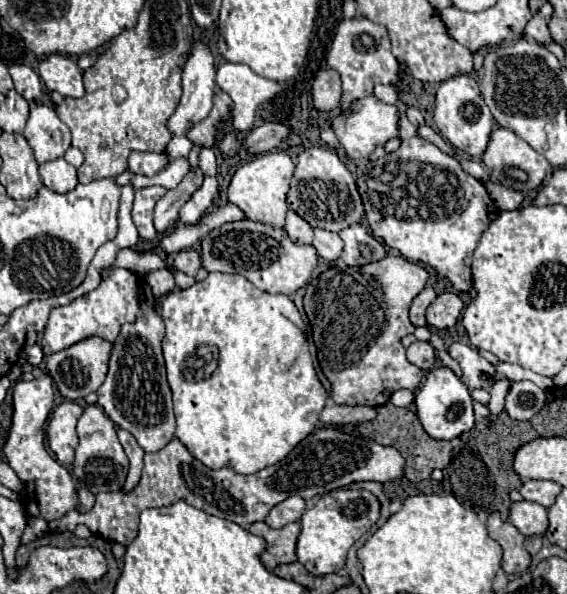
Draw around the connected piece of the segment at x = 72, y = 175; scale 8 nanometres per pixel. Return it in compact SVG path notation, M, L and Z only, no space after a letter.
M64 158L42 164L40 178L46 188L50 188L52 192L58 192L58 194L70 192L78 184L76 182L76 168L70 166Z

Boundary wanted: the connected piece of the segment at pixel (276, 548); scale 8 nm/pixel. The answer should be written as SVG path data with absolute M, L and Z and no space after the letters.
M254 522L248 530L256 536L262 536L268 542L266 552L262 554L262 562L270 572L280 564L296 562L296 540L300 534L298 522L286 524L280 530L274 530L264 522Z

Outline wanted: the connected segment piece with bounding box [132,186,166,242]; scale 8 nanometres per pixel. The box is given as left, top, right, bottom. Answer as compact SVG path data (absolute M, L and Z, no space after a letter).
M152 186L152 188L142 188L134 196L134 206L132 206L132 220L138 228L138 234L144 242L156 240L156 228L152 224L152 214L154 214L154 204L158 198L166 194L166 188Z

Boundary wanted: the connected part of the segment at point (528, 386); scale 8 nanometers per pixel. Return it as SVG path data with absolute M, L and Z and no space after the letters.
M512 382L506 394L506 412L514 420L530 420L546 402L546 394L534 382Z

